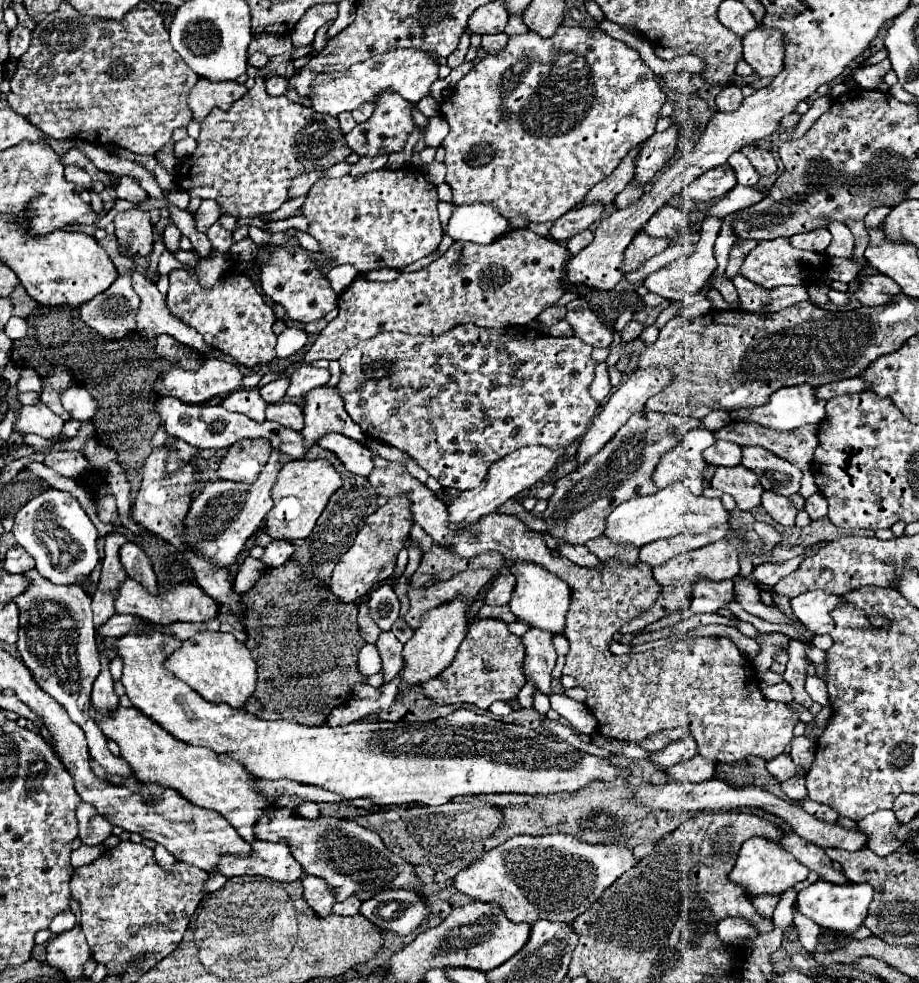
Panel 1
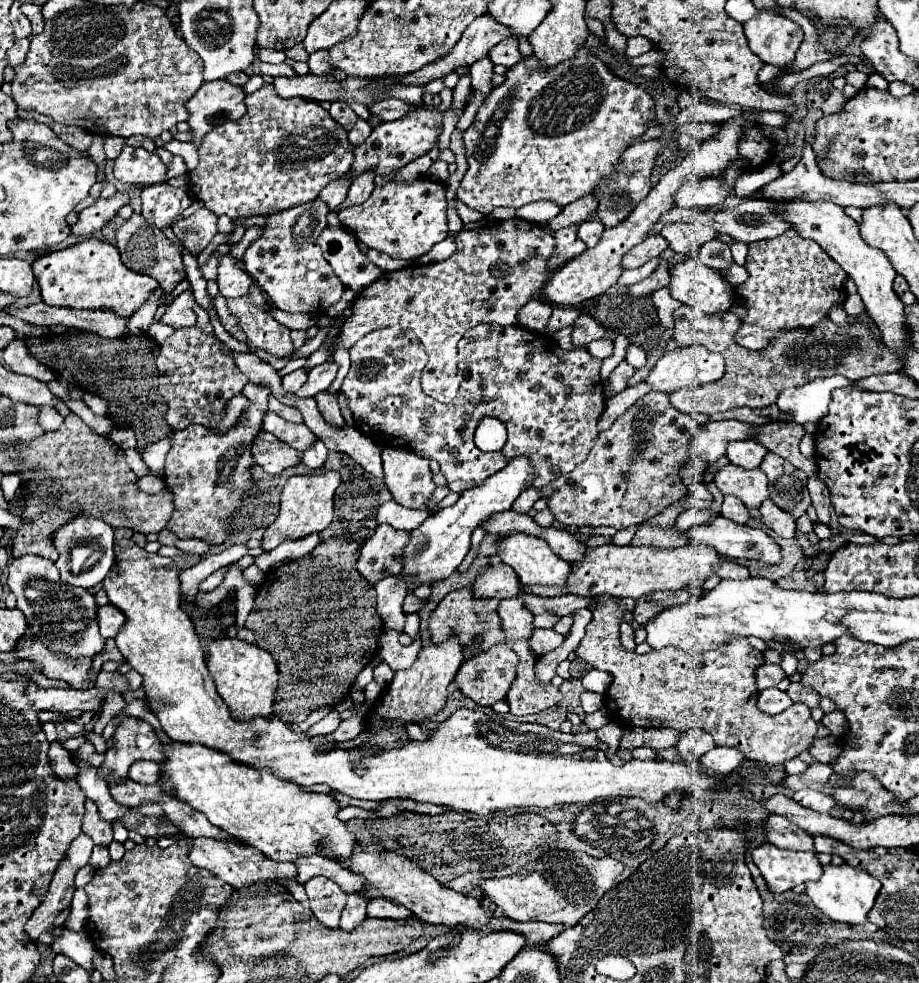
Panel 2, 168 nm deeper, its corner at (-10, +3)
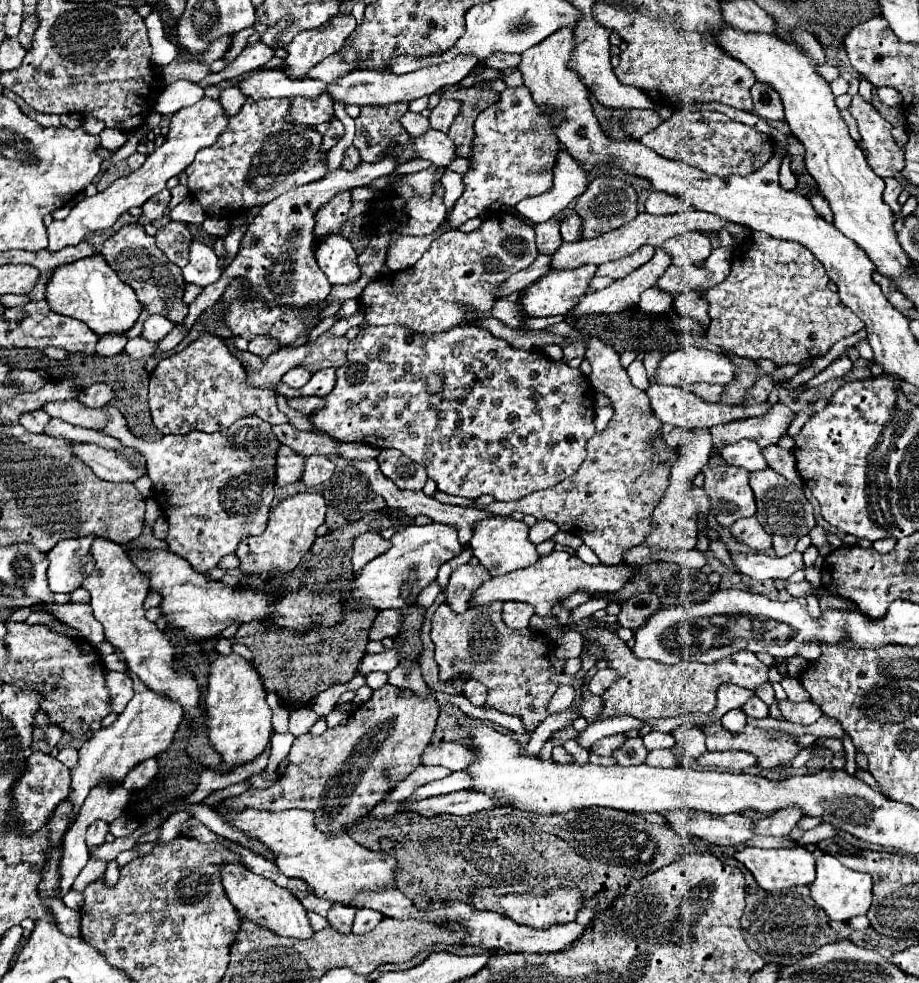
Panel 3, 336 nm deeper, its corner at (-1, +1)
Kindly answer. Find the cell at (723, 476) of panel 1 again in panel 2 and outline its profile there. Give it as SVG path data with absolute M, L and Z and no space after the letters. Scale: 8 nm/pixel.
M728 464L716 472L714 484L722 494L740 498L748 508L760 508L760 504L768 498L768 480L760 468L744 470Z

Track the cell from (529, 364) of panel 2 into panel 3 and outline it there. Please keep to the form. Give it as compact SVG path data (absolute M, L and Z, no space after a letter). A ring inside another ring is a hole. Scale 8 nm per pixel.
M395 324L365 326L357 334L357 338L351 340L351 346L347 350L347 364L337 368L335 390L325 398L323 408L319 408L317 412L313 412L309 416L315 430L323 430L343 442L363 442L363 444L369 444L375 448L401 450L407 458L425 466L429 478L433 478L437 482L437 488L445 494L465 496L465 498L479 498L483 494L491 494L497 500L505 500L505 502L519 500L519 498L533 494L537 490L551 488L551 486L559 484L561 480L565 480L567 476L575 474L587 456L585 444L595 434L593 418L595 418L595 390L589 384L587 376L581 374L579 368L571 368L563 360L555 362L551 358L545 358L545 354L539 350L531 350L531 352L515 350L515 348L507 346L507 342L503 342L501 338L495 338L495 336L487 334L487 330L481 330L479 326L473 326L473 324L459 324L443 334L429 334L429 336L415 334L415 330L405 328L405 326L395 326ZM431 374L439 374L443 378L443 390L437 394L431 394L427 390L427 378Z

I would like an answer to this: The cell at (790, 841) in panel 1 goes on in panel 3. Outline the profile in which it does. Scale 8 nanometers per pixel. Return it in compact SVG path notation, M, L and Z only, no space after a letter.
M675 810L661 812L661 816L679 836L701 838L713 846L743 846L745 840L753 836L753 820L743 814L719 816L701 810Z

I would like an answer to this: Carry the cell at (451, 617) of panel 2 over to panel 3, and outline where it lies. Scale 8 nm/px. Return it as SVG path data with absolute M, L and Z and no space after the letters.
M493 602L491 606L477 606L475 610L467 610L463 614L451 614L451 608L447 604L441 604L431 620L431 640L435 644L435 662L439 666L439 678L441 682L451 682L455 678L475 678L479 682L483 682L489 692L487 692L487 708L499 710L503 714L511 714L511 716L519 716L523 720L523 726L527 732L533 732L547 716L547 704L551 700L551 696L557 690L557 684L549 682L549 678L553 674L561 674L565 668L565 660L559 660L555 656L555 645L547 642L545 638L539 636L537 630L531 628L523 628L523 630L511 630L509 626L505 626L505 622L501 620L501 610L503 604L501 602Z

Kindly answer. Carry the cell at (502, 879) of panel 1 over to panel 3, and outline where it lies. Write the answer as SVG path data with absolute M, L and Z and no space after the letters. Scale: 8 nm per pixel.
M563 888L539 898L511 894L499 898L499 904L517 924L545 930L553 924L567 924L575 920L581 906L581 892Z

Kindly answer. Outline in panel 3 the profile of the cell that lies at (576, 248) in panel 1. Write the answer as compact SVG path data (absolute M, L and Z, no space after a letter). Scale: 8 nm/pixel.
M567 216L561 222L561 238L563 242L575 242L581 238L581 218L579 216Z

